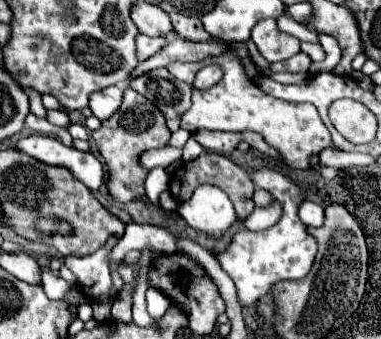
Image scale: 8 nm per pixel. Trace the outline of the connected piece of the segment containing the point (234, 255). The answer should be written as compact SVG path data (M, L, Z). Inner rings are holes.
M270 168L252 170L252 180L258 188L268 190L278 202L282 202L284 212L282 212L280 222L268 230L236 232L230 248L224 254L216 254L216 260L220 262L220 266L234 280L242 306L250 306L258 298L266 296L270 292L270 288L280 280L304 278L310 272L310 268L314 264L314 256L316 256L316 240L312 236L308 236L306 226L300 222L300 218L296 214L300 202L304 200L298 186L284 174L270 170Z

